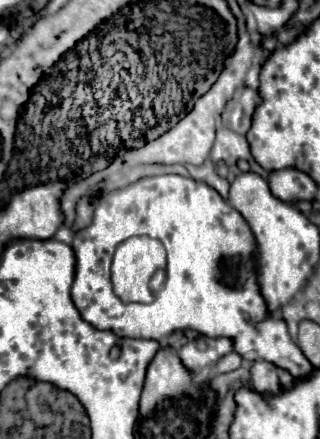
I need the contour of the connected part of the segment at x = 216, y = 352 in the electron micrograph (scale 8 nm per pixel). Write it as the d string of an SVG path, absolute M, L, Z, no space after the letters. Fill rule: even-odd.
M198 336L196 340L192 340L180 348L180 358L188 370L198 374L204 366L208 366L210 362L222 358L224 354L228 354L232 350L234 350L234 344L230 338Z

